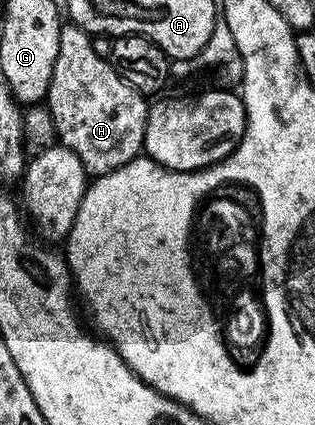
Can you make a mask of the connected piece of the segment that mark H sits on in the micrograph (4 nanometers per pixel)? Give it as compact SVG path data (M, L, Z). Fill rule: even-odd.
M60 25L57 60L53 64L53 80L49 80L45 109L53 116L58 145L69 148L88 175L98 176L140 157L149 102L113 69L108 59L93 52L91 40L92 35L80 26Z

